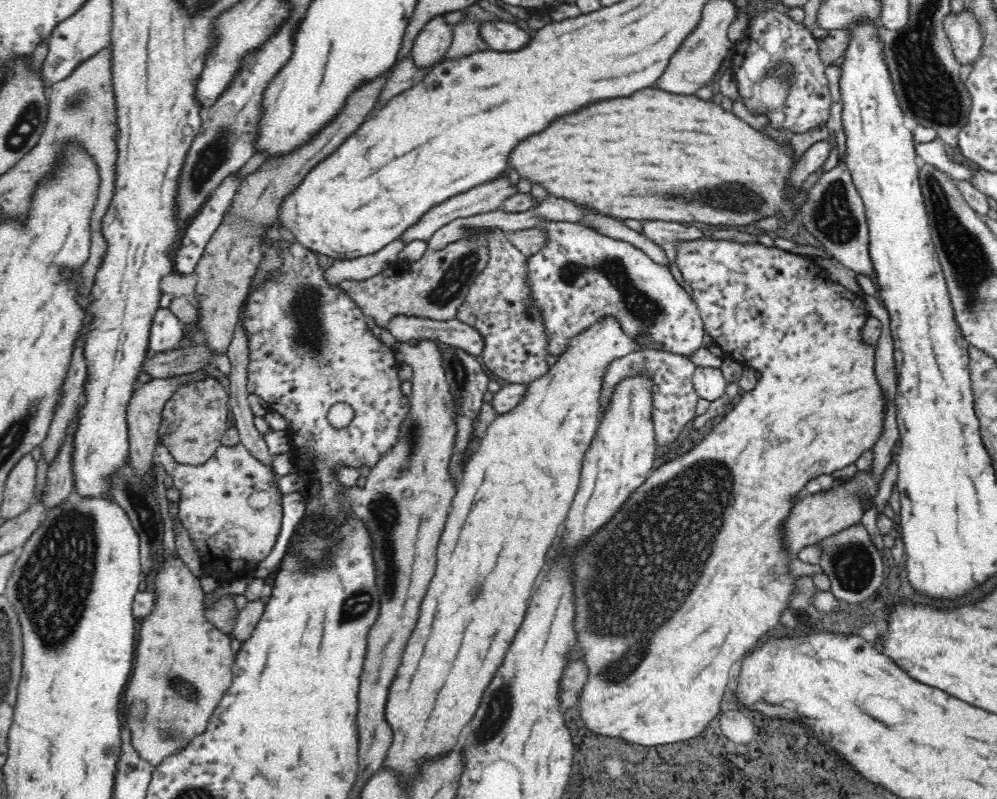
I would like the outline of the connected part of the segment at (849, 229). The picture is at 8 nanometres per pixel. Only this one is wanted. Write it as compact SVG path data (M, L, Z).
M840 161L831 170L821 174L809 189L805 202L800 206L799 215L808 234L820 242L831 257L854 272L874 273L869 253L870 239L864 203L852 182L845 162Z

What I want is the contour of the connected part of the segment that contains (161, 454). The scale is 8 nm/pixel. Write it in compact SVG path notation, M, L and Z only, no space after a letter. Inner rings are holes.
M241 441L234 446L220 444L212 458L200 465L177 463L160 442L153 457L153 461L160 462L167 474L172 476L173 486L179 490L179 518L203 566L220 572L224 580L233 581L250 565L255 568L270 554L280 532L283 514L282 493L272 466L258 460Z

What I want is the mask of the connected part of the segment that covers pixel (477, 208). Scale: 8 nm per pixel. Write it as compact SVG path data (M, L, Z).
M500 176L493 181L488 181L487 183L475 186L468 190L468 192L457 194L456 196L441 202L439 205L433 206L426 214L423 214L420 217L418 222L415 222L403 232L401 239L408 243L412 242L412 240L430 240L430 237L445 224L448 224L457 218L496 210L501 206L502 202L504 202L504 198L508 198L508 196L512 196L512 194L516 193L516 186L512 186L508 181L507 176Z

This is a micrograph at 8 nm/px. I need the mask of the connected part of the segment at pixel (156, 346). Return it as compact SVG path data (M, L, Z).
M160 308L154 316L149 348L157 353L174 352L182 346L185 336L180 318L177 318L170 308Z

